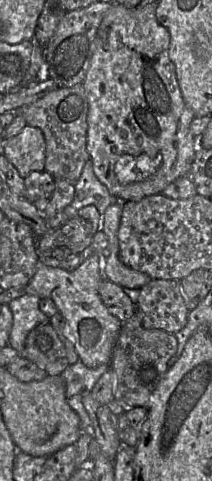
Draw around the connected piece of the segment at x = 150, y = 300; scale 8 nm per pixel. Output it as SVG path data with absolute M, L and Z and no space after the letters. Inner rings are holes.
M152 279L139 289L137 310L141 312L144 327L161 329L175 334L183 329L187 323L190 310L181 288L180 280Z

